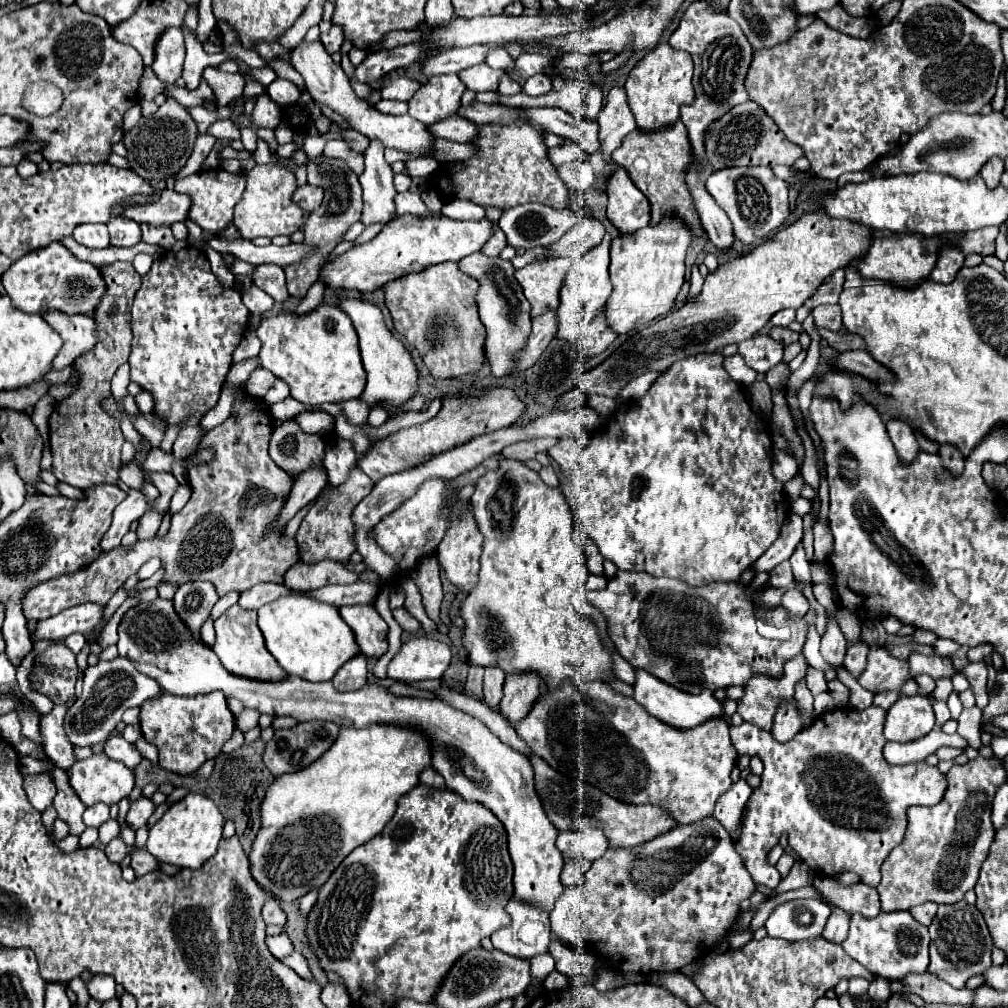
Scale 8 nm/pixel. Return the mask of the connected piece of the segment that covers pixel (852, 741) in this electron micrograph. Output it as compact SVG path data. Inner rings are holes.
M871 705L869 709L863 709L863 711L855 711L855 709L833 709L833 711L827 711L827 713L823 713L821 717L817 717L815 723L813 723L811 727L799 731L799 733L797 733L791 741L787 741L787 743L779 743L779 741L775 741L775 739L771 737L769 731L763 731L763 729L753 727L753 725L747 725L747 723L743 723L743 725L739 725L739 727L731 727L731 743L733 743L733 747L735 747L738 755L749 754L750 757L759 755L759 757L763 759L763 765L765 765L765 769L763 769L763 773L761 773L761 785L751 793L751 797L749 797L749 801L747 801L747 807L745 807L745 811L743 811L743 829L741 829L739 847L737 847L737 849L739 849L737 853L743 857L745 867L747 867L747 871L751 873L751 877L753 877L755 883L761 883L761 885L765 885L765 887L769 887L769 889L775 889L775 887L779 885L779 871L767 863L767 853L769 853L771 847L775 847L775 845L779 843L781 835L787 833L787 837L789 837L789 847L791 847L795 853L801 855L801 859L807 863L807 867L809 867L811 871L823 873L823 875L827 875L827 877L833 877L833 875L843 873L843 871L853 871L853 873L859 875L861 883L871 885L871 887L877 887L877 885L879 885L879 881L881 881L881 871L879 871L879 869L881 869L881 863L887 859L887 855L891 853L891 849L903 841L903 835L905 835L905 829L907 829L907 815L905 815L907 807L911 807L911 805L935 805L935 803L941 801L941 797L943 797L943 793L945 793L945 789L947 789L945 775L943 775L937 767L929 767L929 765L923 763L923 761L921 761L921 763L907 763L907 765L891 765L891 763L887 763L887 759L885 759L885 755L883 755L883 747L885 747L885 743L887 743L887 739L883 737L883 721L885 721L885 715L887 715L887 711L881 709L881 707L875 707L875 705ZM851 779L857 779L857 781L855 781L855 783L857 783L855 789L851 789L853 785L849 785Z

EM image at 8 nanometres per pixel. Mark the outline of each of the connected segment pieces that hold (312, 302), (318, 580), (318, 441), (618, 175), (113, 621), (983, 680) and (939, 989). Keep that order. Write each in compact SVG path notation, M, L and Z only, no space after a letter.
M315 281L315 283L311 285L311 289L307 291L307 295L299 301L299 307L297 307L295 311L299 311L299 313L307 313L307 311L315 309L315 307L321 303L321 299L323 299L325 289L327 289L327 287L325 287L321 281Z
M297 561L283 577L283 583L291 589L309 591L329 583L355 583L357 579L359 575L347 571L339 561L319 561L317 565L303 565L303 561Z
M285 421L273 431L269 457L293 479L303 473L303 469L309 469L313 463L325 461L325 435L309 435L295 421Z
M621 167L617 169L607 183L607 217L623 233L635 233L647 221L651 221L651 207L641 189L631 181L629 173Z
M129 601L129 603L125 603L123 607L119 607L119 609L115 611L115 615L107 621L107 625L103 627L103 631L101 631L101 635L99 635L99 641L97 641L101 649L105 649L105 647L109 647L109 645L115 645L115 643L117 643L117 625L119 625L119 621L121 621L123 613L125 613L131 605L135 605L135 601Z
M969 663L963 669L955 669L955 673L963 673L969 685L989 685L987 667L983 663Z
M909 973L903 981L893 981L892 993L901 993L901 989L911 989L913 993L921 995L927 1003L949 1003L949 1005L970 1005L973 992L970 989L955 989L945 981L937 979L933 973Z

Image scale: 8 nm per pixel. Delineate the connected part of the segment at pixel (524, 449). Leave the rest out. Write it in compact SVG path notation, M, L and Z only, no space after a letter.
M533 439L533 441L521 441L521 443L515 443L515 445L509 445L507 449L503 449L501 455L507 455L507 457L515 457L515 459L521 459L521 461L529 461L529 459L535 459L535 455L539 451L547 451L549 447L553 447L557 443L557 439Z

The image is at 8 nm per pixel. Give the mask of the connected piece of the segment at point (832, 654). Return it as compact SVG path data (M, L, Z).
M827 619L827 627L821 637L821 655L833 665L841 665L845 651L847 651L847 641L841 633L837 619Z

